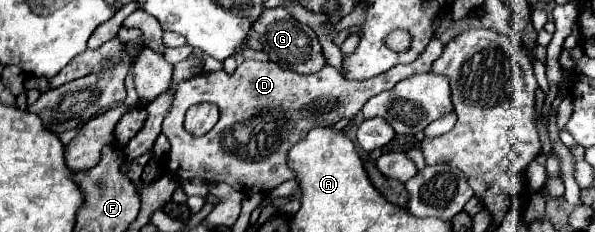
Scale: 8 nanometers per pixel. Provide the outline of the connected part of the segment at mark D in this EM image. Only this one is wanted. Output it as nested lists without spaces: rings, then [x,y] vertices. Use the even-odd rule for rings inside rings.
[[[434,37],[414,63],[396,65],[390,71],[366,81],[346,79],[330,65],[318,71],[316,77],[314,73],[300,75],[288,69],[280,69],[276,63],[254,59],[244,59],[232,75],[226,71],[194,75],[176,87],[174,103],[162,123],[162,131],[170,141],[168,169],[178,179],[202,177],[208,183],[224,181],[244,195],[268,193],[280,183],[296,177],[288,165],[286,153],[294,143],[304,139],[310,129],[332,127],[344,117],[354,117],[370,97],[392,89],[398,81],[410,75],[430,71],[432,63],[442,53],[442,47],[442,41]],[[200,101],[218,105],[220,121],[212,131],[196,137],[184,131],[184,113],[188,107]],[[246,133],[250,133],[248,139],[244,137]]]

